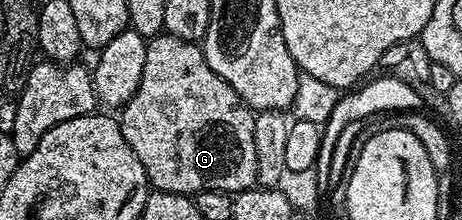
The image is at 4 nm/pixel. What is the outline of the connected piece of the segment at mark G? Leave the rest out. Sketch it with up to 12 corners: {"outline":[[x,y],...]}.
{"outline":[[148,39],[118,115],[157,191],[257,186],[252,108],[200,43]]}

